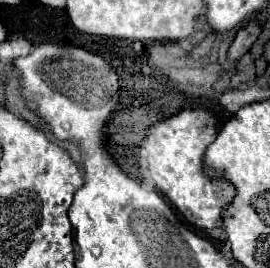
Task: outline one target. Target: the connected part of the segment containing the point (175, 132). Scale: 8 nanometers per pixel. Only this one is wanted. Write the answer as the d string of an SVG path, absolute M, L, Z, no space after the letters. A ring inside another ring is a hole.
M183 110L171 118L153 124L143 140L147 150L149 174L163 196L183 214L183 218L199 228L213 228L221 220L223 208L233 198L233 188L223 180L211 180L201 172L201 160L207 144L211 144L223 126L225 116L211 116L207 110Z

